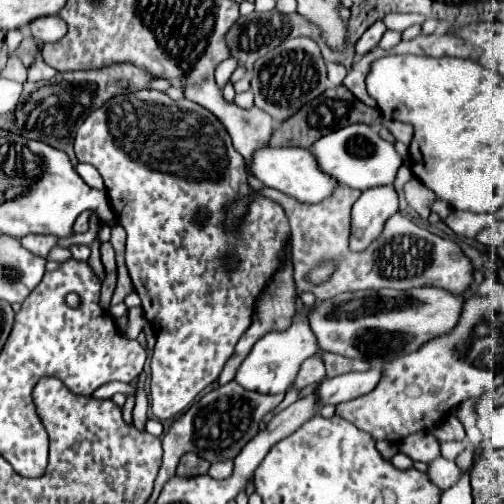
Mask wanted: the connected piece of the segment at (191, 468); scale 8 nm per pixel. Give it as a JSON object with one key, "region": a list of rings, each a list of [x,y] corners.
{"region":[[[184,453],[180,459],[180,465],[176,469],[176,475],[180,477],[198,477],[198,475],[206,475],[208,473],[210,463],[200,459],[196,453]]]}

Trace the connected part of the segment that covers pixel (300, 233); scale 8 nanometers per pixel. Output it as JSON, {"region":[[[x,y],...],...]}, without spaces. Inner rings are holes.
{"region":[[[340,187],[328,201],[322,203],[302,203],[294,197],[288,197],[276,189],[260,189],[262,195],[280,203],[286,211],[292,229],[292,261],[294,261],[294,277],[298,295],[302,291],[312,291],[320,301],[330,299],[334,295],[346,291],[360,289],[412,289],[412,287],[444,287],[456,295],[462,295],[474,281],[474,267],[470,259],[462,253],[462,249],[444,237],[438,237],[400,213],[392,215],[386,225],[382,237],[378,237],[364,253],[350,253],[348,249],[348,225],[350,225],[350,209],[352,203],[360,197],[360,191],[350,187]],[[326,259],[334,261],[336,269],[328,281],[316,285],[308,281],[308,273],[322,265]]]}

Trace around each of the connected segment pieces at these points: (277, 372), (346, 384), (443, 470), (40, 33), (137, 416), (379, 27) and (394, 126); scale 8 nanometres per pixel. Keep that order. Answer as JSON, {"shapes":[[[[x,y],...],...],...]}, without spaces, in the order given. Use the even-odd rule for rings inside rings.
{"shapes":[[[[316,303],[306,307],[304,311],[296,313],[292,317],[292,323],[286,331],[270,331],[266,333],[250,351],[250,355],[244,359],[244,363],[240,365],[234,381],[238,385],[242,385],[248,391],[256,391],[256,393],[264,393],[264,395],[274,395],[274,393],[286,393],[288,385],[294,383],[294,377],[298,373],[298,367],[304,359],[312,357],[314,353],[318,353],[318,339],[312,333],[310,327],[310,313],[314,311]]],[[[376,367],[362,373],[346,373],[324,381],[314,393],[320,397],[322,405],[338,405],[348,399],[356,399],[360,395],[370,393],[382,381],[382,377],[382,369]]],[[[440,457],[440,461],[434,461],[430,465],[428,475],[432,475],[432,481],[436,481],[436,485],[442,485],[442,489],[448,489],[460,481],[462,471],[458,469],[458,465],[454,461]]],[[[56,15],[52,17],[40,17],[36,21],[32,21],[30,25],[30,33],[34,39],[38,41],[44,41],[44,43],[56,43],[60,41],[60,37],[64,37],[68,31],[68,25]]],[[[138,387],[138,393],[136,393],[136,407],[134,407],[134,425],[136,425],[138,429],[144,429],[146,411],[148,411],[148,399],[146,399],[142,387]]],[[[376,21],[374,25],[370,25],[366,31],[364,31],[364,35],[356,41],[356,55],[364,55],[364,53],[368,53],[370,49],[374,49],[376,45],[378,45],[378,41],[380,41],[380,37],[382,37],[382,33],[386,31],[386,25],[384,25],[384,21]]],[[[386,121],[384,125],[392,131],[392,135],[394,135],[398,141],[402,141],[402,143],[406,143],[406,145],[412,141],[412,127],[410,127],[410,125],[406,125],[406,123],[402,123],[402,121]]]]}

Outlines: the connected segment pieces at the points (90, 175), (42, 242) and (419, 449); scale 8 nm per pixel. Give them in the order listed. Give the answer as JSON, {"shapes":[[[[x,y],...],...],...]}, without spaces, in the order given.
{"shapes":[[[[78,163],[78,165],[76,165],[76,171],[80,173],[80,177],[82,177],[88,185],[92,185],[92,187],[96,187],[96,189],[104,189],[102,177],[100,177],[100,173],[98,173],[96,167],[86,165],[86,163]]],[[[26,235],[20,239],[22,247],[26,247],[30,253],[38,257],[46,257],[50,249],[56,245],[56,241],[58,241],[56,235]]],[[[430,431],[428,433],[414,433],[412,437],[406,437],[400,443],[400,451],[406,453],[414,461],[432,463],[434,459],[440,457],[440,443],[436,441],[436,437]]]]}

